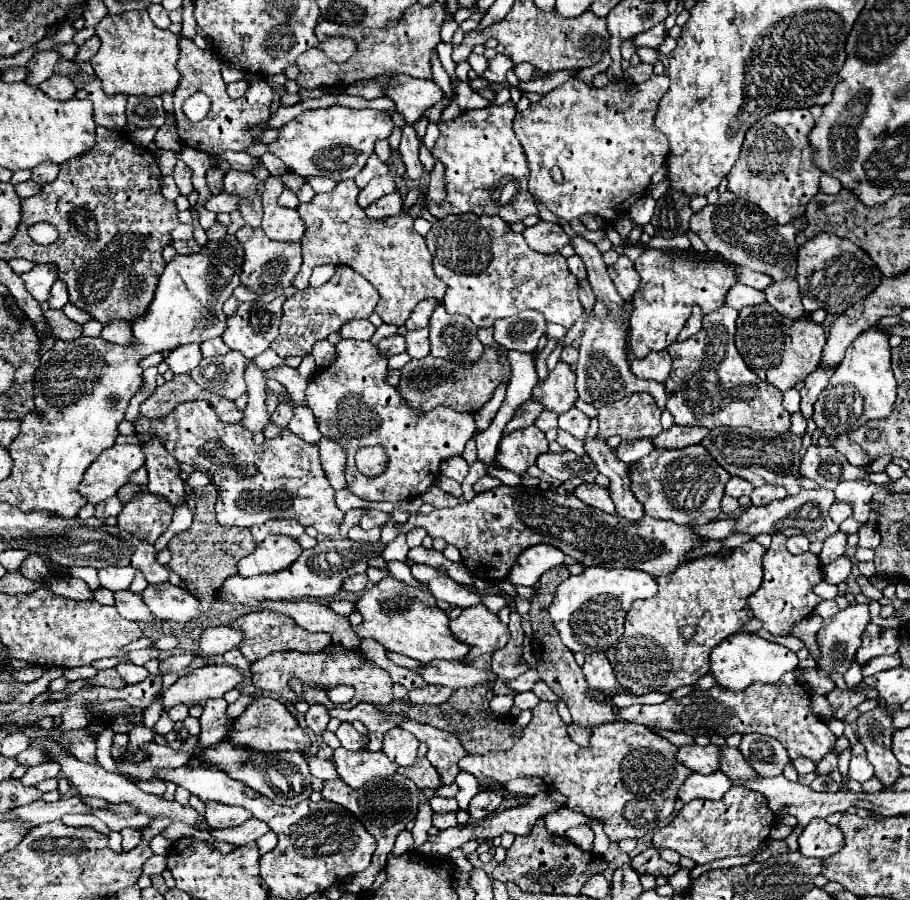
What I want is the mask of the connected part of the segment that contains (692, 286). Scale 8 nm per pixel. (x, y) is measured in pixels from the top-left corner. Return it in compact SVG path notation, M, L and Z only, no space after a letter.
M646 249L636 259L636 271L642 281L632 297L634 313L630 319L630 351L638 359L646 357L650 351L662 351L672 345L694 305L700 305L704 313L720 309L728 289L736 283L732 265L720 257L714 261L698 259L694 249L688 249L688 257L670 257L660 249Z

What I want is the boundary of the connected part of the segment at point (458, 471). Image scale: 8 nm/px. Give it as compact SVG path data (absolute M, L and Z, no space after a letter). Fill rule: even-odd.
M462 457L446 459L446 461L442 461L442 465L440 465L440 473L442 473L444 477L450 477L450 479L462 483L464 477L468 475L468 463L466 463Z

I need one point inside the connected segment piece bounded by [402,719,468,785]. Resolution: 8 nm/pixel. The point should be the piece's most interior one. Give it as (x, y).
(444, 750)

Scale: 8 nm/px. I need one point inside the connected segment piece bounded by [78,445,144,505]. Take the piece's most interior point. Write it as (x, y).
(111, 470)

